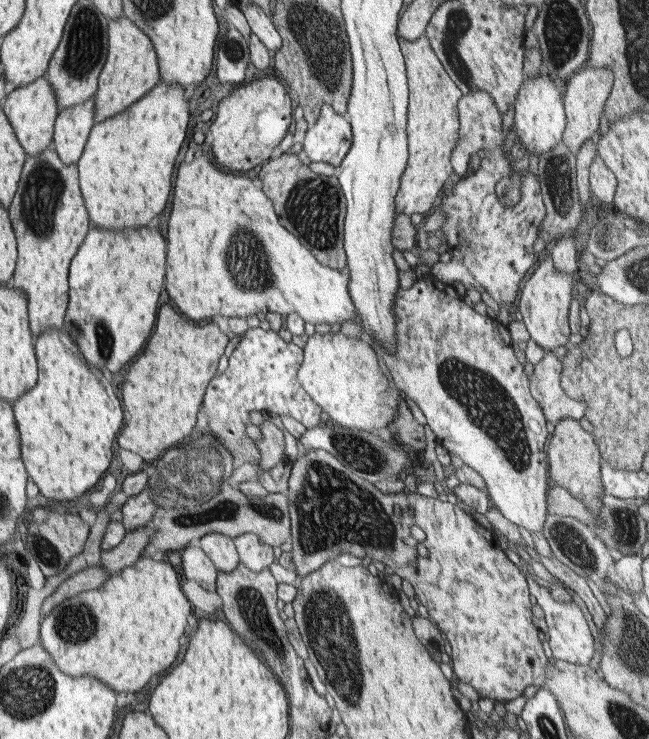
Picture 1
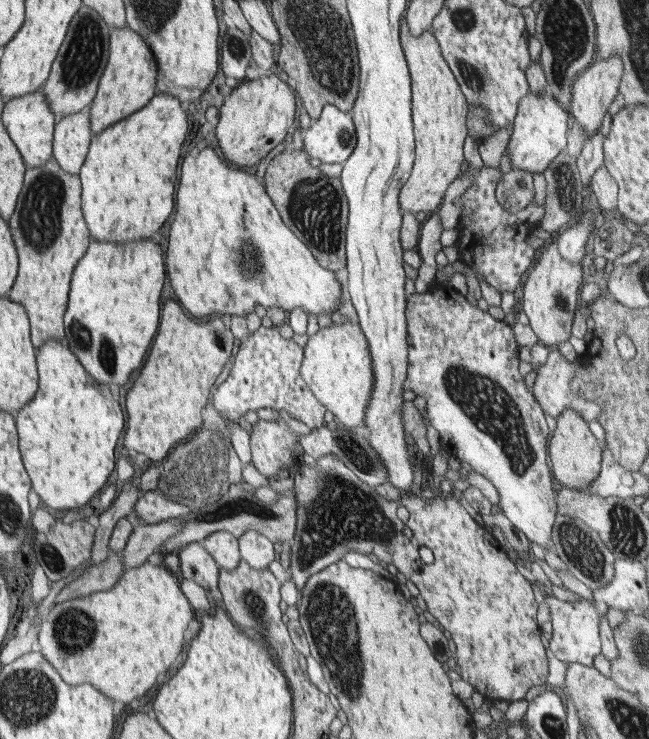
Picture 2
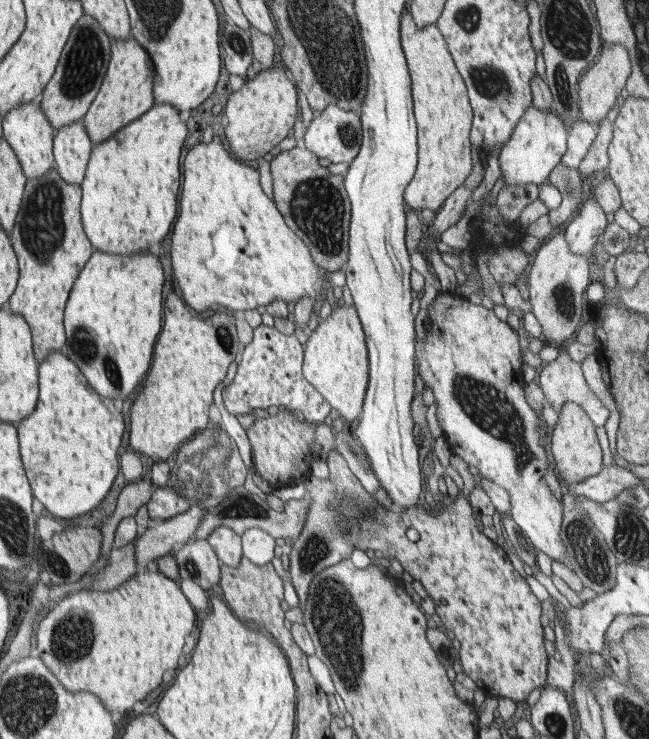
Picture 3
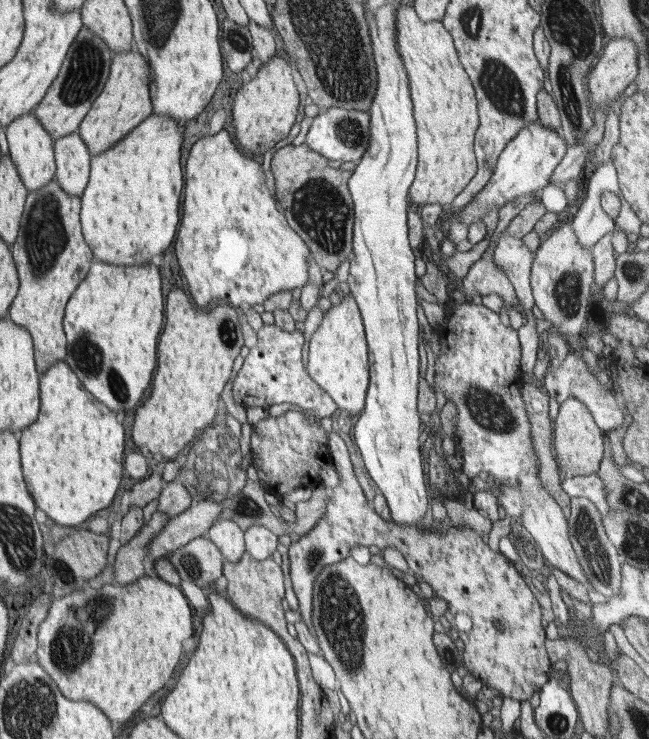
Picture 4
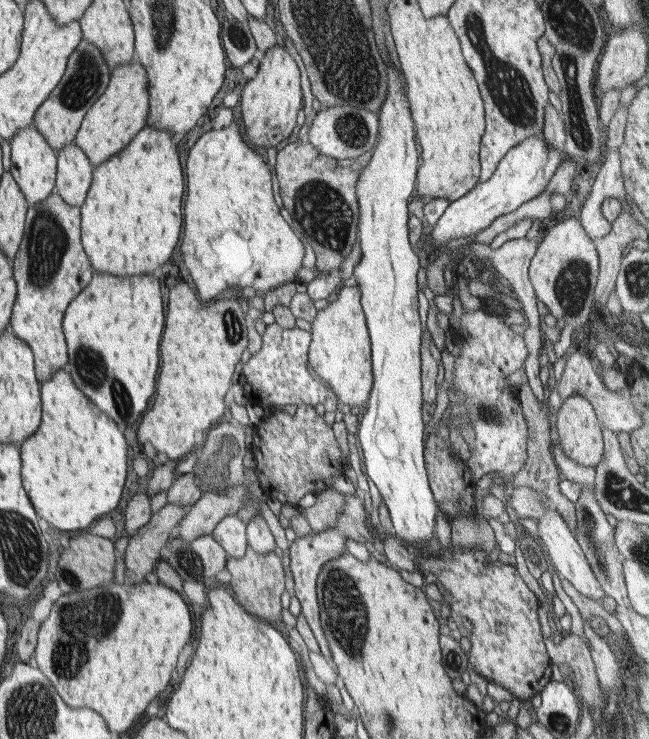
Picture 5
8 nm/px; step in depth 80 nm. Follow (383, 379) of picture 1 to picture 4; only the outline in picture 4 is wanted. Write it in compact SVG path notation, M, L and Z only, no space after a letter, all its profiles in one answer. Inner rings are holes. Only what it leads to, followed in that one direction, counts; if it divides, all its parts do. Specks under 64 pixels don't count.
M354 295L342 296L341 302L323 313L318 330L308 340L307 374L334 400L338 410L350 412L352 418L364 409L369 387L368 346L363 320Z

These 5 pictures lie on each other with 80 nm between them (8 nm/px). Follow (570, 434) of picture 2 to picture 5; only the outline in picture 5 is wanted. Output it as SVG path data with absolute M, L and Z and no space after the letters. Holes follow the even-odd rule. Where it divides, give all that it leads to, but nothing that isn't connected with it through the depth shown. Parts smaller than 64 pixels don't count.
M570 396L564 399L562 406L553 414L553 423L566 456L569 456L570 460L578 462L580 466L596 468L604 454L604 443L602 424L594 412L594 406L582 396Z

